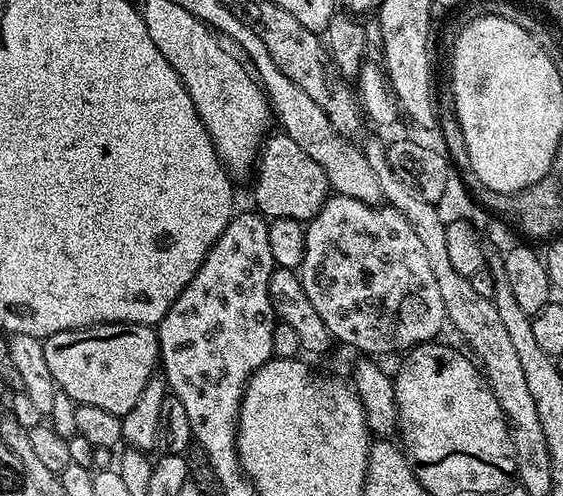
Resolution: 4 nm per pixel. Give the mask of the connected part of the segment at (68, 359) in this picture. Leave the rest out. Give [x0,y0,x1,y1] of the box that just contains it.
[43,324,160,416]

